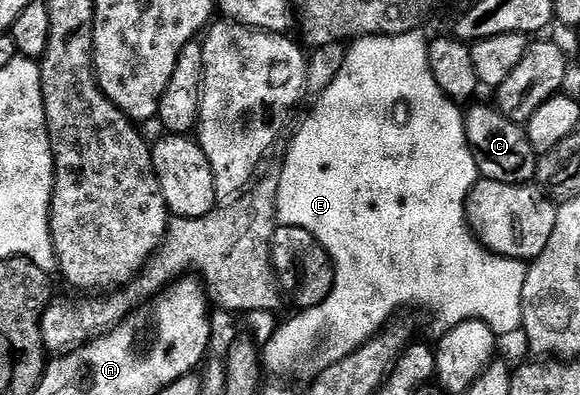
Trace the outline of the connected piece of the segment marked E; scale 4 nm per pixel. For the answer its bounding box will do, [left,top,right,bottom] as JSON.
[262,30,528,376]

